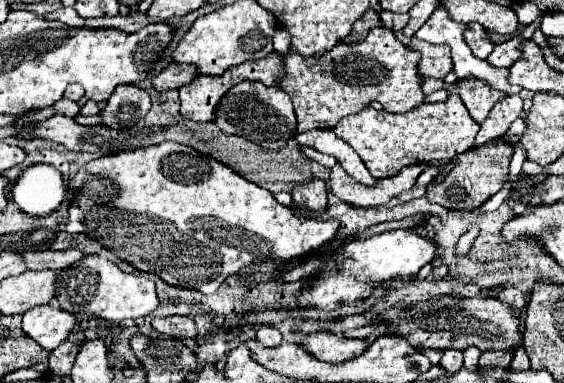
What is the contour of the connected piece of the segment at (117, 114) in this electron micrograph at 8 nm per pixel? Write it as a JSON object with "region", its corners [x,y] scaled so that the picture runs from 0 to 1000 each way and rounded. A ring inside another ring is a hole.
{"region":[[[236,219],[207,225],[190,261],[183,298],[186,329],[239,329],[264,292],[264,245]]]}

